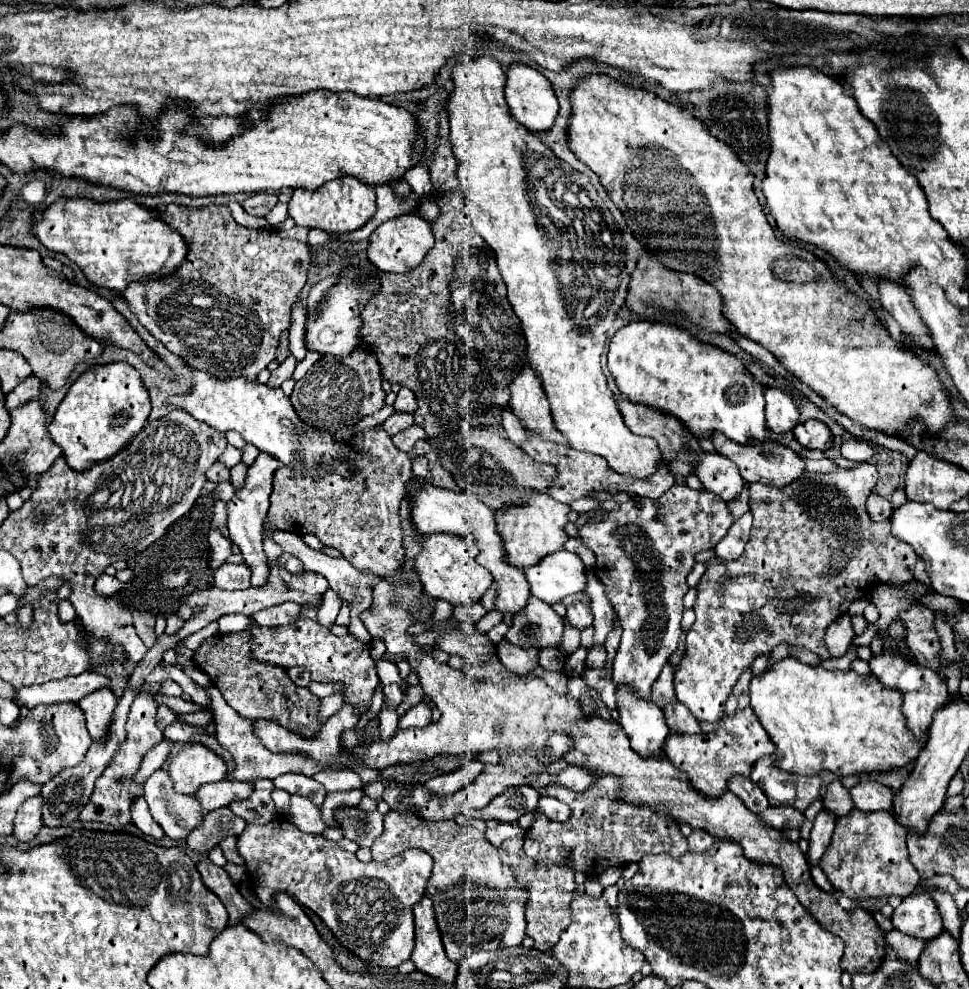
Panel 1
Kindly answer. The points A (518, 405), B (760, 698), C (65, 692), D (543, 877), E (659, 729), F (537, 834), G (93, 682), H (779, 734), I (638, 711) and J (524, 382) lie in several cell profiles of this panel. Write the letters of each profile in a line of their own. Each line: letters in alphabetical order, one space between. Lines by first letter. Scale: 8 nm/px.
A J
B H
C G
D
E I
F

